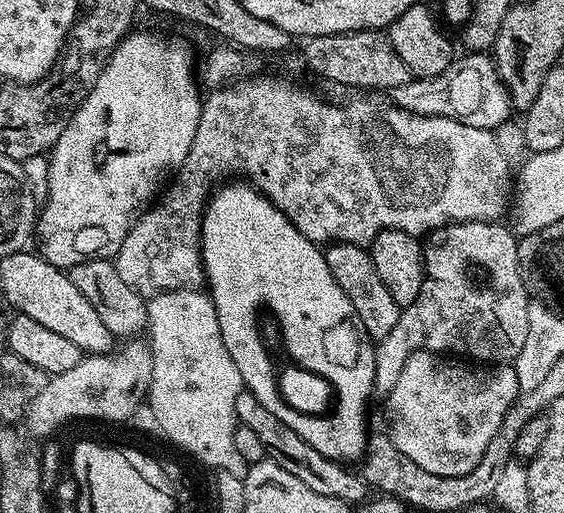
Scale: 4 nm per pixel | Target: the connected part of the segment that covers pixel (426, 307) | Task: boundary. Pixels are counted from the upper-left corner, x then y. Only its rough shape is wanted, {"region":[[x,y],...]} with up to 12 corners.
{"region":[[504,223],[427,234],[375,392],[419,349],[512,363],[530,294]]}

